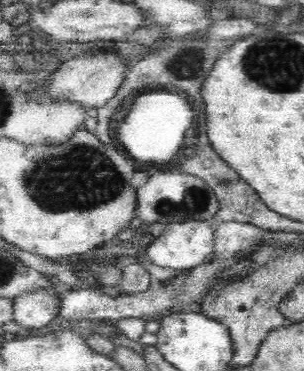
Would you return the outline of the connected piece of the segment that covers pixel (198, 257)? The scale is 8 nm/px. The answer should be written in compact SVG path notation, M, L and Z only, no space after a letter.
M186 219L167 222L164 226L164 232L147 246L145 256L158 266L190 270L204 263L214 253L214 248L214 230L212 230L212 226L207 221Z

